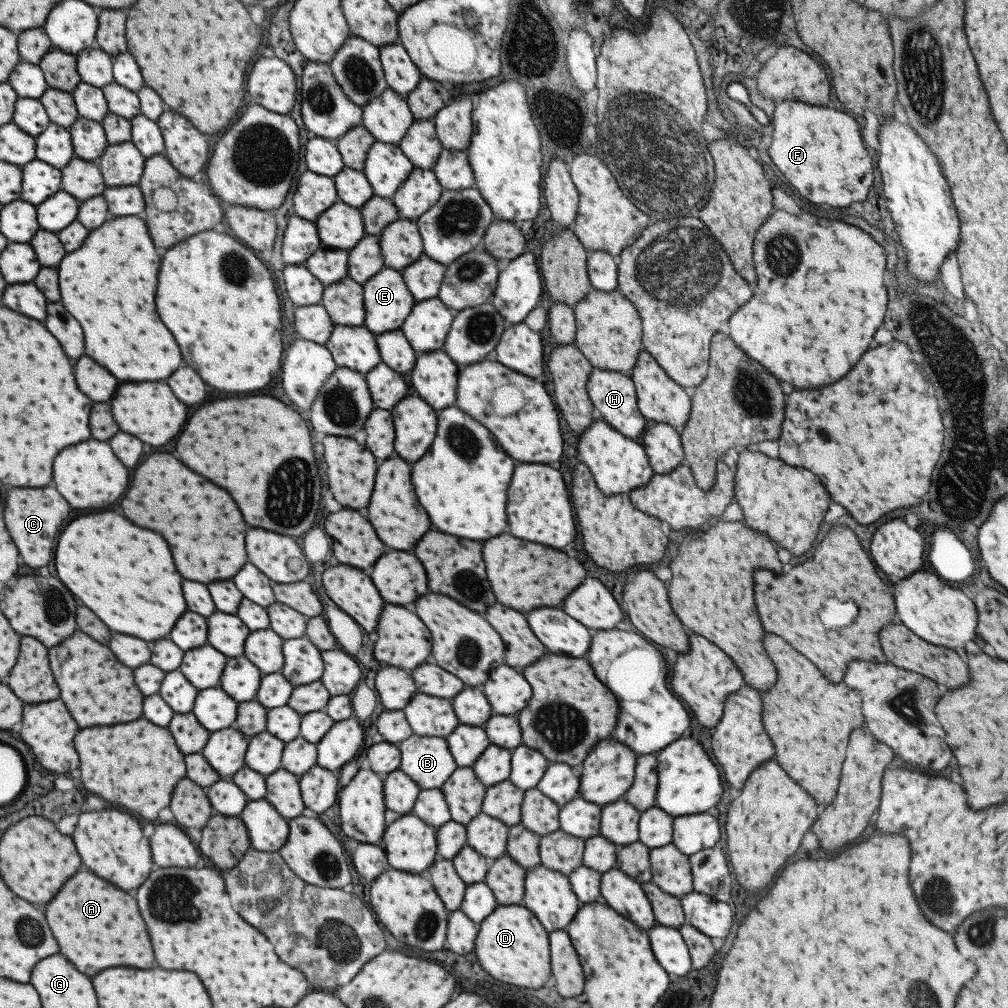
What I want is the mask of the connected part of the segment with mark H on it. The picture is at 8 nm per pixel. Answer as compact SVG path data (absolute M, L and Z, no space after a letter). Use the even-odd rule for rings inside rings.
M591 367L587 381L585 381L585 388L597 417L603 419L613 429L617 429L617 432L623 434L623 436L639 440L640 434L643 433L648 422L637 410L635 388L629 375Z

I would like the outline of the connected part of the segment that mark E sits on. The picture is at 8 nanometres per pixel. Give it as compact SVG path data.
M383 267L362 285L362 303L364 304L364 319L362 326L371 334L395 331L403 324L415 303L409 295L409 290L403 282L401 271Z

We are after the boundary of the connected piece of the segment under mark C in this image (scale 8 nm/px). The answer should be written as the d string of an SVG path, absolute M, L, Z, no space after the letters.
M13 488L7 494L5 510L3 510L3 522L5 528L13 540L13 544L19 550L19 556L23 556L23 562L31 568L47 566L51 560L51 548L55 538L61 532L61 524L69 516L67 502L53 490L53 488Z

